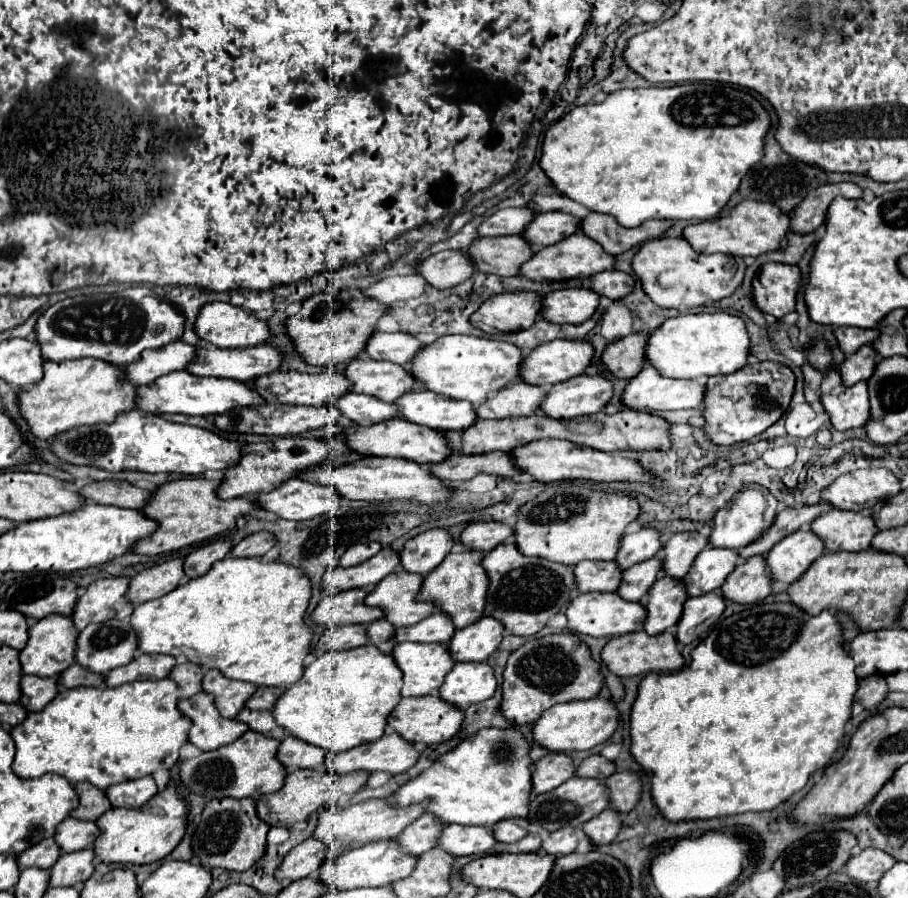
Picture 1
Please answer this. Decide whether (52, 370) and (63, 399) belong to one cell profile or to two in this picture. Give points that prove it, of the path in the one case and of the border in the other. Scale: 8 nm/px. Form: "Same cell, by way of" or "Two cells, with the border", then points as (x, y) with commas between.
Same cell, by way of (60, 385)

